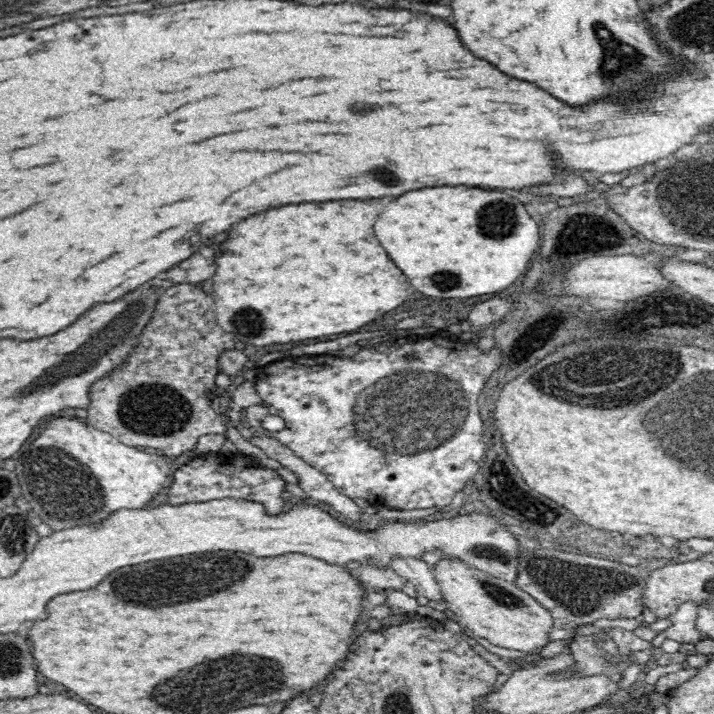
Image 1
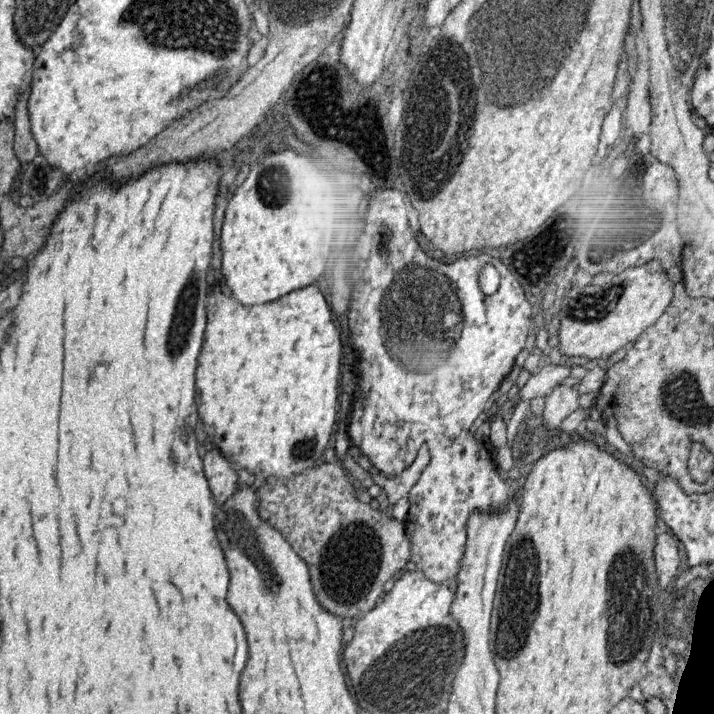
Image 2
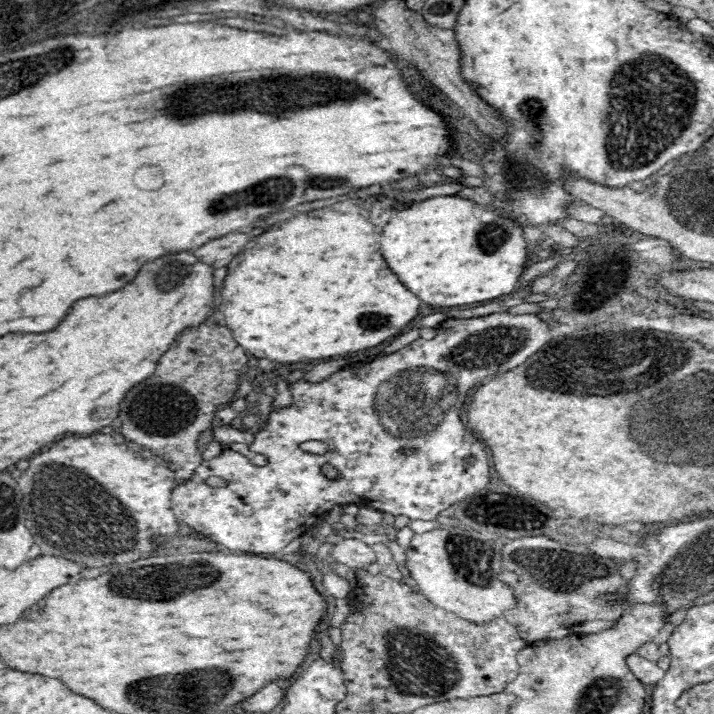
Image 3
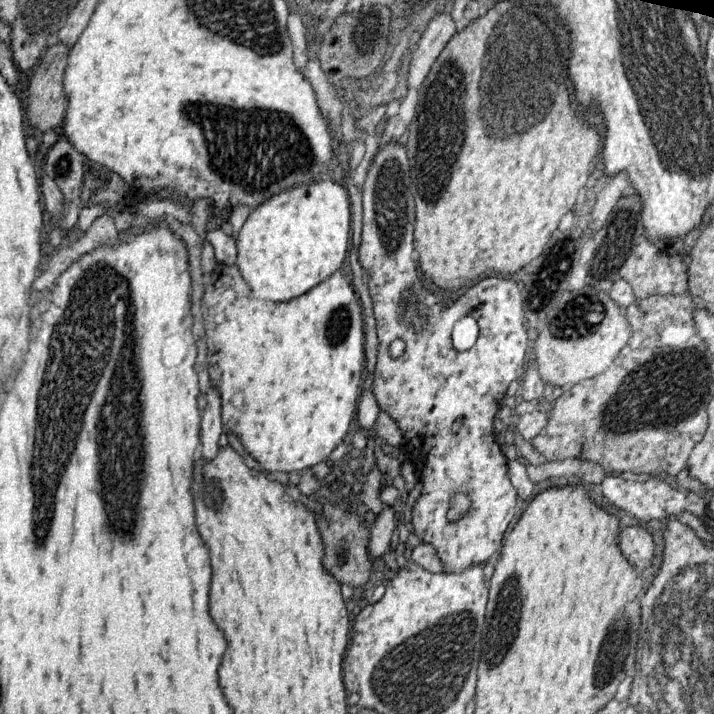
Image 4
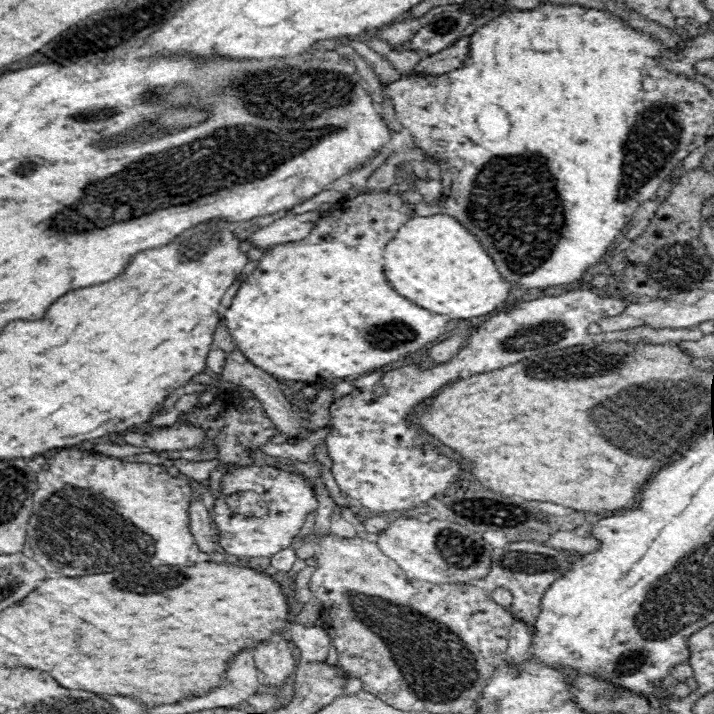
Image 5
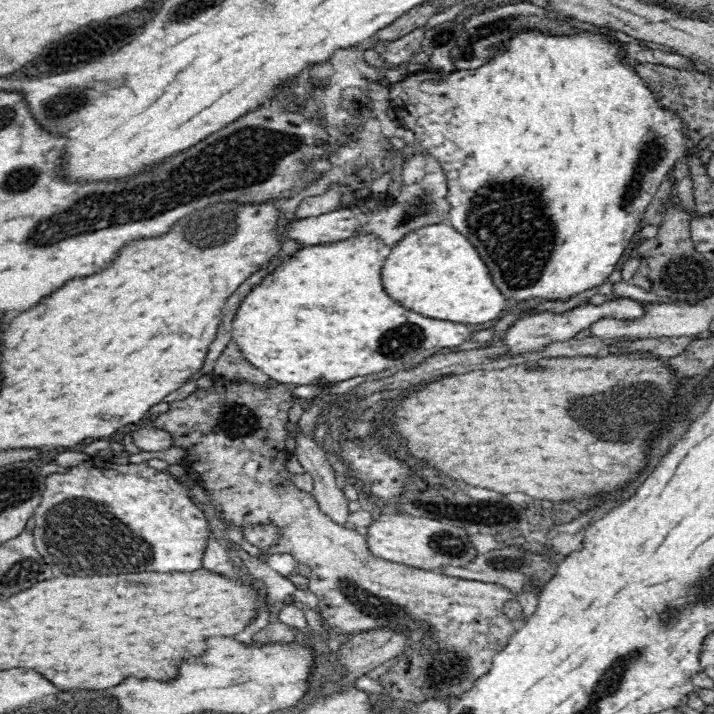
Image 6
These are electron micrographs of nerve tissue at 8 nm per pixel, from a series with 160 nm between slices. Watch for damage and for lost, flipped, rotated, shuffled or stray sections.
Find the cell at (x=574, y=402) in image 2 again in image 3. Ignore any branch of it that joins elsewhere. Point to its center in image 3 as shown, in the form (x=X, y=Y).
(x=351, y=553)

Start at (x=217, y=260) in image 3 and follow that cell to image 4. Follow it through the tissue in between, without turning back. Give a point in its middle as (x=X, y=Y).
(x=211, y=426)

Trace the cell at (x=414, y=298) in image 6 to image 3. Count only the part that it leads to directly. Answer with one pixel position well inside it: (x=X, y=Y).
(x=452, y=252)

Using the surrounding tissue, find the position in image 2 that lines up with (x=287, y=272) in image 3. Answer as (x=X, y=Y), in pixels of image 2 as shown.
(x=256, y=400)

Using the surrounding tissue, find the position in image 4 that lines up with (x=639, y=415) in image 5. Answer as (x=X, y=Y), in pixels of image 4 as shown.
(x=503, y=109)

